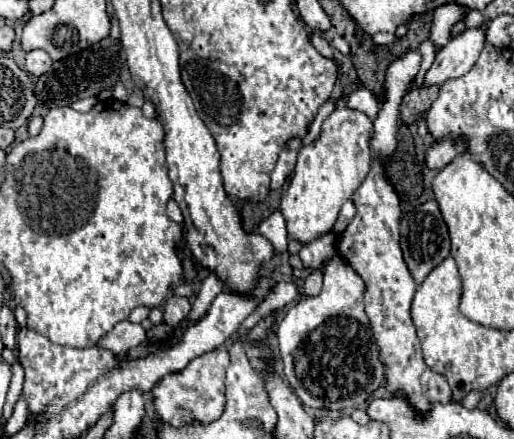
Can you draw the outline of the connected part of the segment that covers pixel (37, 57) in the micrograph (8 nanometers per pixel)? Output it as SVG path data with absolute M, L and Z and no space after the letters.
M31 50L31 52L27 52L25 68L27 68L29 74L41 76L41 74L45 74L51 68L51 64L53 64L53 60L49 58L47 52L43 52L43 50Z

